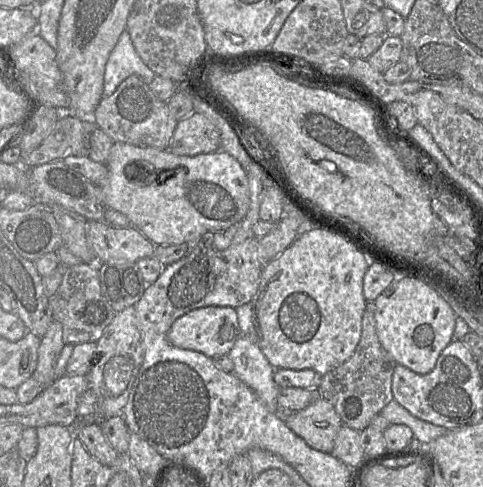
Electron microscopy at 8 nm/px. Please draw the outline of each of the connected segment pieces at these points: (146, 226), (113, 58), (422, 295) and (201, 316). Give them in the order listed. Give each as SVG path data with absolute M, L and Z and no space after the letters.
M114 142L105 165L108 175L100 186L106 208L126 215L132 226L154 245L197 242L207 232L225 230L240 222L249 209L247 172L234 157L221 149L196 156L179 156L168 149Z
M125 29L105 66L103 97L111 96L120 83L131 75L139 75L148 85L156 76L136 51L130 33Z
M394 272L394 281L374 300L374 303L376 332L382 347L397 364L417 374L427 374L432 371L442 350L453 340L455 322L458 317L438 290L418 277L403 277Z
M206 306L193 309L176 319L167 333L168 340L176 347L198 351L208 357L228 355L241 332L235 308Z

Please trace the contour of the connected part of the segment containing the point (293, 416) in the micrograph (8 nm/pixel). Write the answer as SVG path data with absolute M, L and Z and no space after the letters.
M321 398L302 410L281 414L288 428L312 448L331 453L341 418L334 407Z

